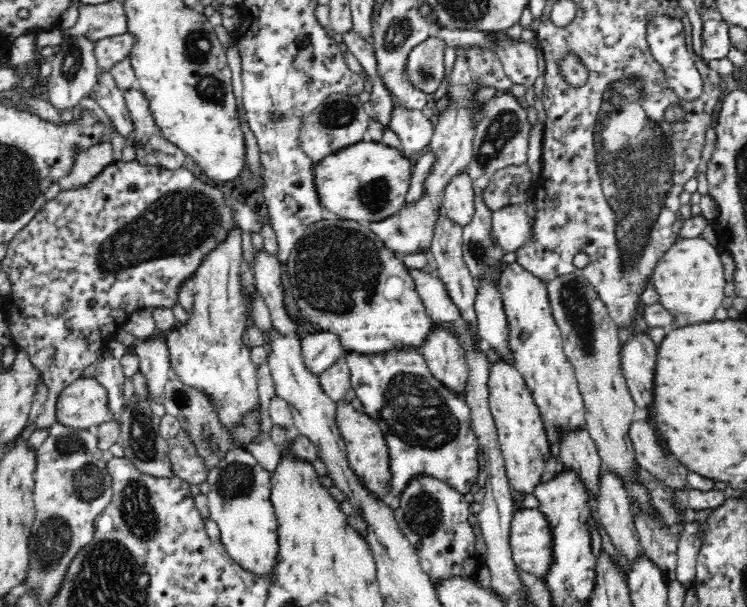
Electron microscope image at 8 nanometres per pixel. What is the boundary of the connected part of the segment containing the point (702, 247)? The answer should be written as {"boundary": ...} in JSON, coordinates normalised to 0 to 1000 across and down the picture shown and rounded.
{"boundary":[[[909,390],[900,404],[900,409],[892,414],[892,418],[878,435],[871,470],[881,479],[884,499],[906,526],[905,539],[916,539],[918,534],[953,530],[971,489],[972,456],[971,448],[967,445],[964,418],[961,418],[959,407],[940,390]]]}

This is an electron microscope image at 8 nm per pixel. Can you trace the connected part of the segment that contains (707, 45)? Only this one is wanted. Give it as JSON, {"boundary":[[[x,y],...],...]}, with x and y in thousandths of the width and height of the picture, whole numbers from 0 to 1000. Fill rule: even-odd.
{"boundary":[[[959,30],[941,35],[940,87],[937,92],[942,100],[972,96],[979,71],[972,35]]]}

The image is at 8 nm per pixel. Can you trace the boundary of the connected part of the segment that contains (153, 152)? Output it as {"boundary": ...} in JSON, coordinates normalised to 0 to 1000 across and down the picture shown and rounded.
{"boundary":[[[187,147],[165,148],[165,157],[181,199],[179,221],[169,227],[169,241],[175,239],[181,247],[181,264],[226,278],[244,275],[250,254],[222,229],[203,189],[201,163]]]}

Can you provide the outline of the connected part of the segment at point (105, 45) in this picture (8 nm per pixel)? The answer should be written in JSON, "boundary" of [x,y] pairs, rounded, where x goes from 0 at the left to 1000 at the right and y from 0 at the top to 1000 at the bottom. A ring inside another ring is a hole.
{"boundary":[[[171,49],[129,68],[129,96],[135,119],[146,120],[147,112],[166,96],[174,94],[179,72],[182,72],[182,58]]]}

